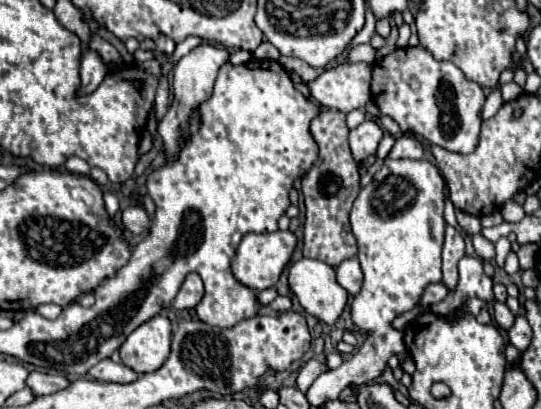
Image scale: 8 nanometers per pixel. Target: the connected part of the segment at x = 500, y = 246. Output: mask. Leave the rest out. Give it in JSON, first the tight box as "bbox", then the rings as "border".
{"bbox":[495,237,511,268],"border":[[[503,237],[502,239],[499,239],[495,243],[495,251],[496,251],[496,257],[495,262],[496,264],[503,268],[505,259],[510,251],[511,242],[507,237]]]}

